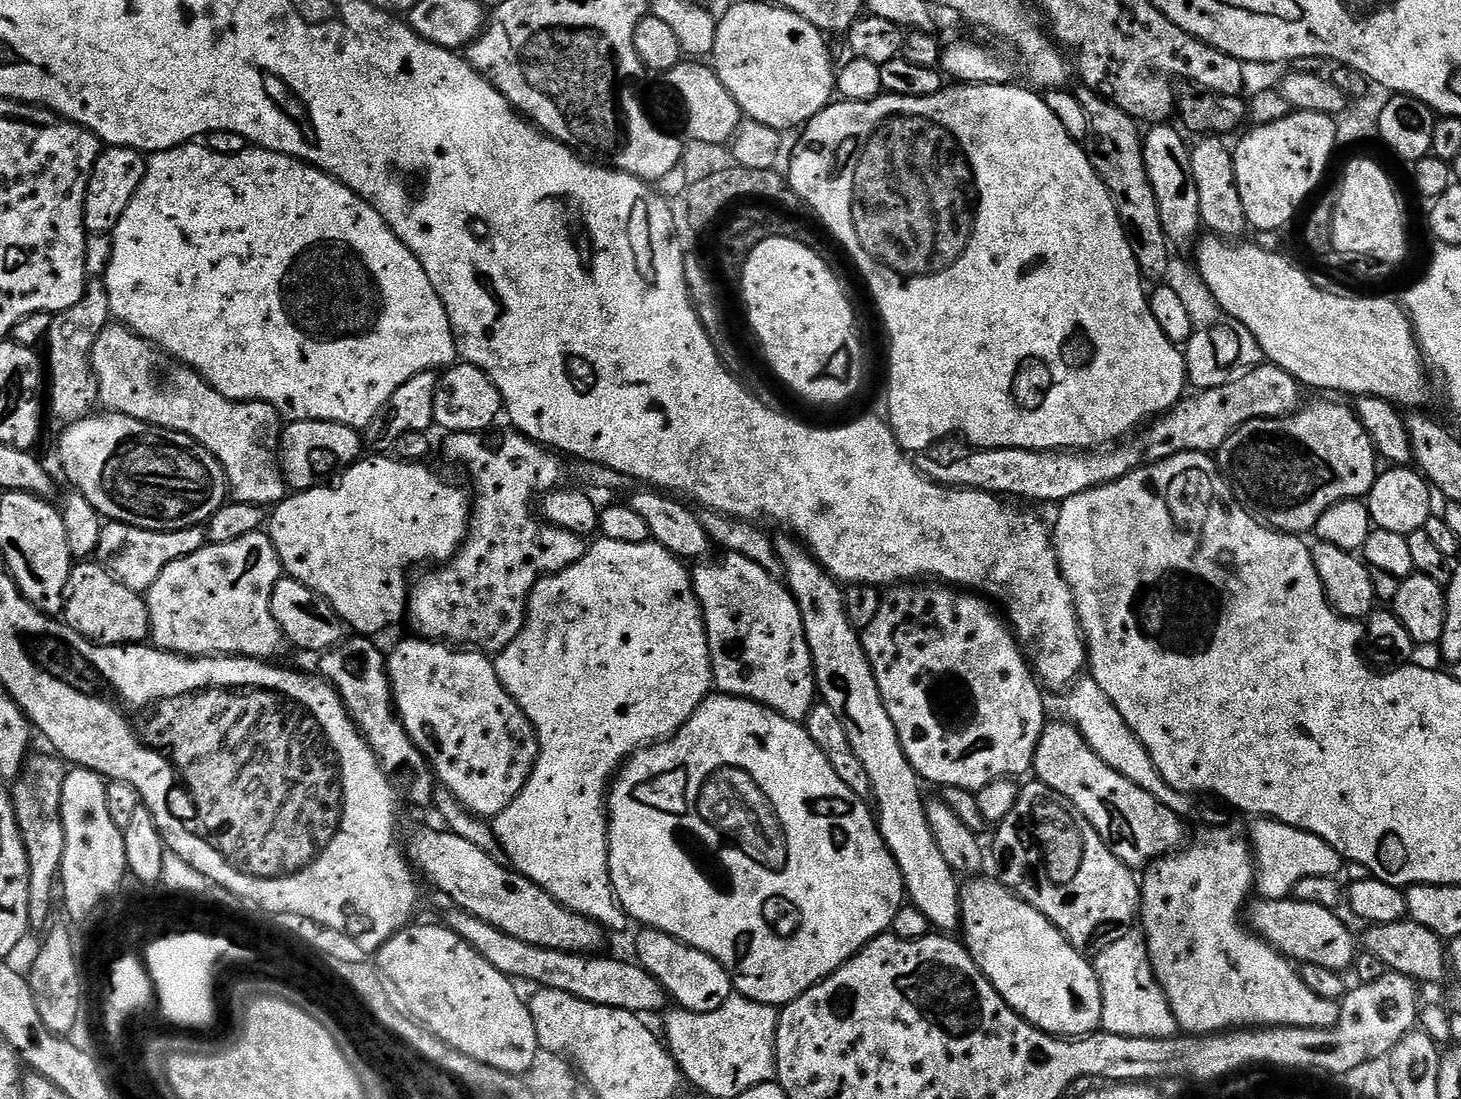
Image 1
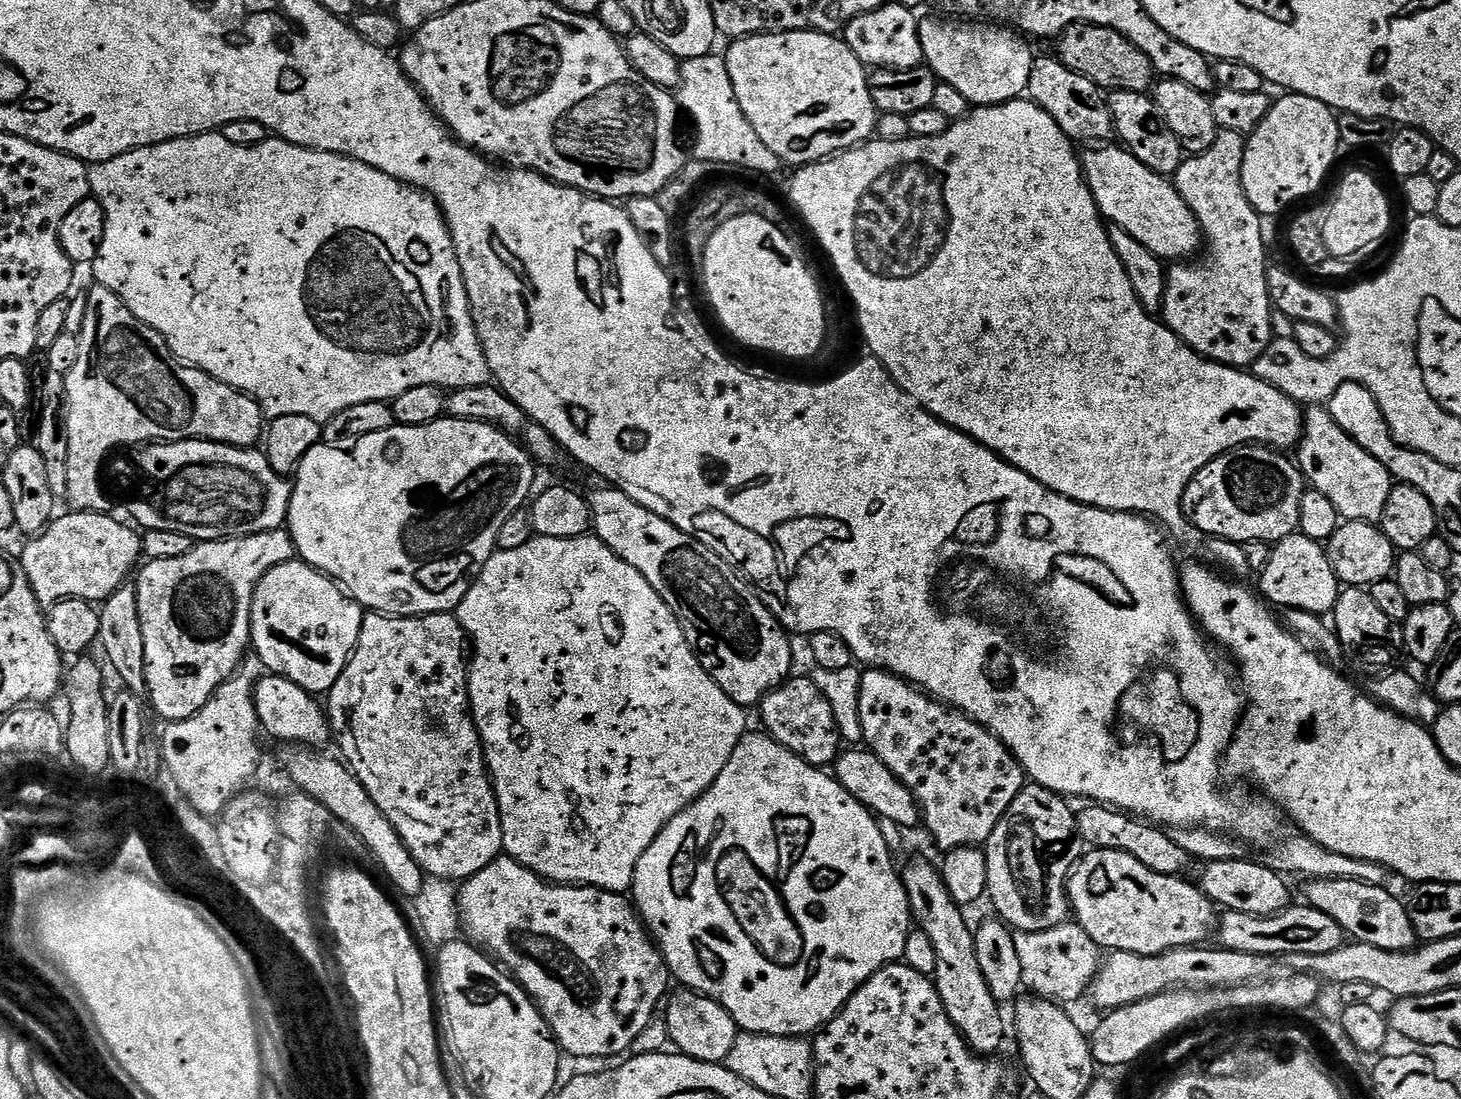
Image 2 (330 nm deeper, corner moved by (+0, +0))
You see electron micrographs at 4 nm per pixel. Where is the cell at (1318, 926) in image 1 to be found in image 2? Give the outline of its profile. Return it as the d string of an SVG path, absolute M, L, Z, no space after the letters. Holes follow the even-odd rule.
M1095 848L1085 851L1080 857L1075 868L1072 869L1072 875L1068 877L1068 903L1070 905L1071 915L1074 917L1075 923L1082 926L1082 930L1086 930L1086 934L1090 934L1090 938L1094 938L1094 942L1102 950L1113 952L1129 952L1130 954L1146 954L1147 956L1157 956L1163 952L1169 952L1175 948L1190 948L1200 946L1205 943L1204 940L1208 935L1213 935L1214 929L1218 924L1218 908L1212 903L1212 899L1203 892L1195 883L1187 884L1183 875L1167 876L1165 873L1156 873L1148 866L1144 866L1136 857L1132 857L1128 853L1124 853L1118 849Z

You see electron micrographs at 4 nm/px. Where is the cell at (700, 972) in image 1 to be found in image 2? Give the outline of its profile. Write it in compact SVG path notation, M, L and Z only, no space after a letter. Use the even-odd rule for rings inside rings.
M673 991L667 997L666 1007L663 1009L664 1020L668 1023L668 1036L676 1043L675 1051L698 1062L724 1064L730 1050L734 1050L734 1042L738 1035L734 1018L730 1018L728 1011L717 1000L711 1000L701 992L679 991Z

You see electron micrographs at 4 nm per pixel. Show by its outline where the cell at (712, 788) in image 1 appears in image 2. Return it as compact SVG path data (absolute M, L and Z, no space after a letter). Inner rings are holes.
M745 734L738 742L730 762L722 774L686 810L682 810L654 838L636 864L630 889L634 907L648 929L660 954L668 963L669 973L681 980L685 989L701 992L719 1004L734 1018L740 1032L757 1032L771 1036L811 1037L843 1010L844 1004L878 970L903 961L906 938L913 931L912 907L904 889L904 881L894 861L894 854L878 830L876 816L853 798L823 768L806 763L798 754L786 750L767 734Z

